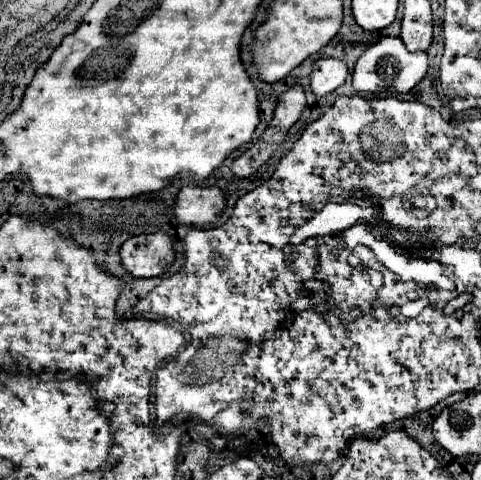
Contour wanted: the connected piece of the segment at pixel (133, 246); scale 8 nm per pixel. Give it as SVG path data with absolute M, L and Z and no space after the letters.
M162 231L130 237L120 247L120 263L132 277L146 279L164 275L166 267L172 261L174 261L172 239Z

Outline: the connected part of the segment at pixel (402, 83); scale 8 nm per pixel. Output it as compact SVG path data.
M382 37L378 43L370 45L362 57L358 59L354 67L354 89L358 93L380 93L380 91L392 91L392 93L408 93L424 75L428 69L428 55L424 51L410 53L400 37Z

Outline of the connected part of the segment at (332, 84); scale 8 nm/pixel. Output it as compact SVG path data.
M332 57L316 59L312 65L312 77L310 77L314 95L324 97L332 93L336 87L340 87L346 81L346 75L348 75L348 67L344 61L332 59Z

